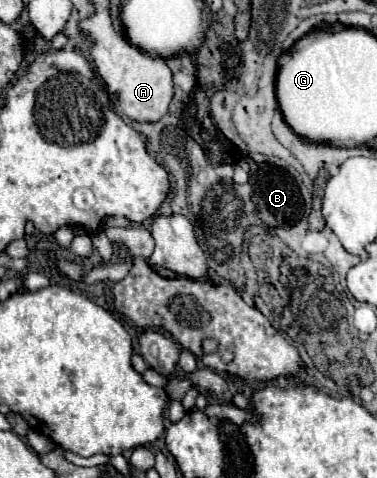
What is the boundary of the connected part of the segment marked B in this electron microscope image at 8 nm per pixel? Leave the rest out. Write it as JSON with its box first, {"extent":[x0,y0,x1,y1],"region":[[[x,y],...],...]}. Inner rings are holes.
{"extent":[250,163,304,227],"region":[[[262,163],[252,173],[250,183],[254,187],[252,201],[256,211],[268,227],[282,227],[302,219],[304,201],[294,177],[286,169]]]}

